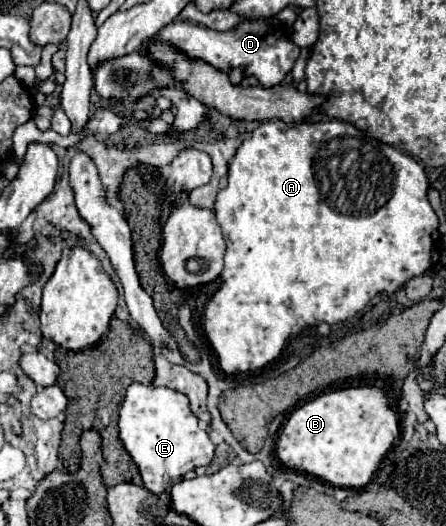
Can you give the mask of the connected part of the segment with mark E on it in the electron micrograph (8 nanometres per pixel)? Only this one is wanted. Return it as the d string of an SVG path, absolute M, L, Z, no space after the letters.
M143 383L129 385L119 411L119 429L125 449L139 467L143 487L151 493L163 493L187 471L193 471L199 465L209 465L213 459L215 445L207 431L197 425L187 395L169 387Z

